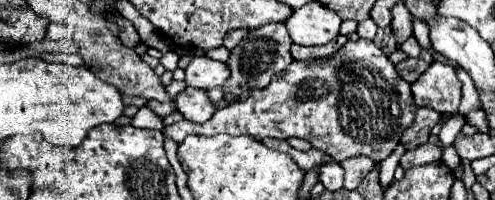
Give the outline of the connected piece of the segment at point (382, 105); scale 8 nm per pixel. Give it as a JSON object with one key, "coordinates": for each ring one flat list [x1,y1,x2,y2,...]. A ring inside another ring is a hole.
{"coordinates":[[359,39,359,41,347,41,337,53,323,57,323,63,293,61,283,73,277,73,265,89,255,89,251,91,247,101,237,101,233,105,215,111,213,117,203,125,179,121,175,125,165,127,165,133,175,143,181,143,187,135,217,135,217,133,251,135,259,141,265,137,275,137,275,139,299,137,309,141,315,149,329,153,339,163,349,157,363,155,373,159,375,165,379,165,395,151,403,131,413,121,415,121,415,101,411,97,411,85,395,73,395,65,387,59,383,49,379,49,373,41]]}

